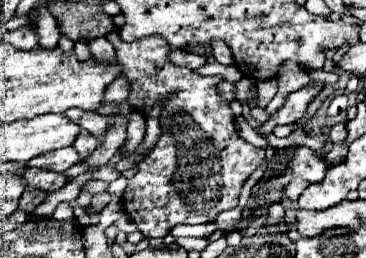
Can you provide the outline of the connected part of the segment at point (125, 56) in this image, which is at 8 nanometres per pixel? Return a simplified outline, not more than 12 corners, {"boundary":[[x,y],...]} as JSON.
{"boundary":[[156,35],[108,41],[128,103],[164,99],[128,179],[144,237],[214,221],[264,161],[216,85]]}

